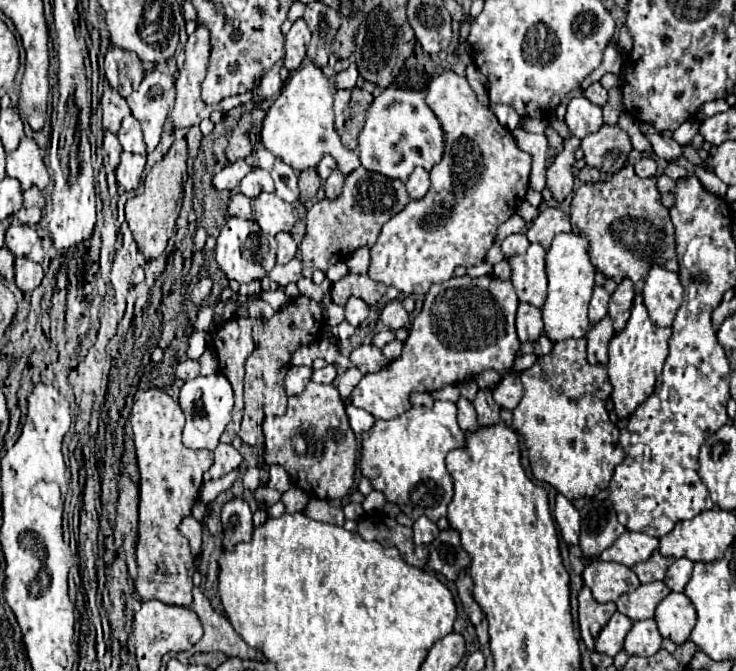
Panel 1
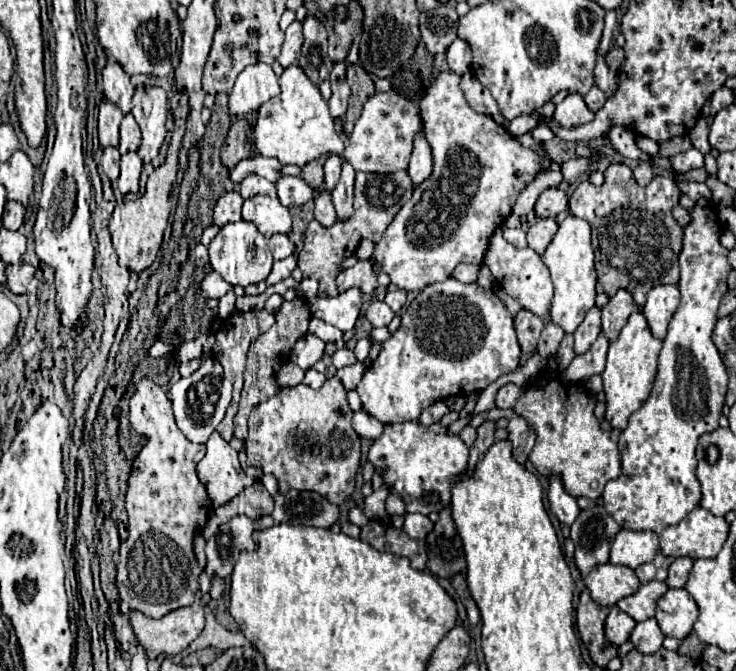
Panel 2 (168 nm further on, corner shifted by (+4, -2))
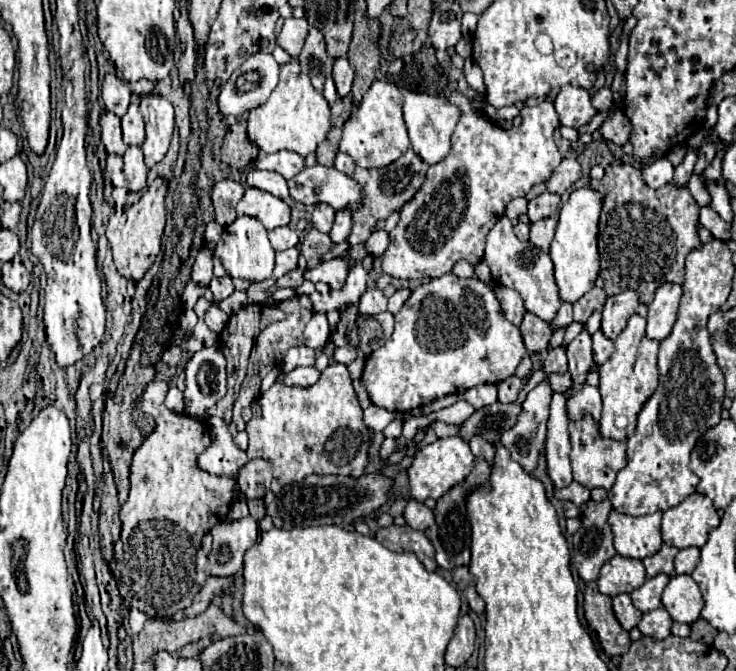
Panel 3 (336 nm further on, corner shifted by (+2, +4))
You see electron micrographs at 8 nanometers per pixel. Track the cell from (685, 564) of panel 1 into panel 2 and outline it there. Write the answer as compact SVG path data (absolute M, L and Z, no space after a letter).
M682 556L682 558L676 558L668 570L668 580L666 584L670 588L684 588L688 576L690 576L690 570L692 570L692 564L694 560L688 558L688 556Z

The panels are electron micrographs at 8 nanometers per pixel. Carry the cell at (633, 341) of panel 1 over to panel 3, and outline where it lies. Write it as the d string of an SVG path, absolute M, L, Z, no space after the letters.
M634 314L626 328L614 342L612 358L600 366L600 394L602 394L602 420L600 432L602 436L626 440L636 428L636 414L644 406L644 402L654 394L658 386L658 340L650 340L646 336L646 318Z

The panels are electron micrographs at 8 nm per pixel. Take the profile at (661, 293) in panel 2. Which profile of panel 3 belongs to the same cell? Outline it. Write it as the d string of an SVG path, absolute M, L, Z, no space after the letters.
M662 284L656 290L656 296L652 304L648 306L648 326L646 326L646 336L654 340L664 340L674 322L676 322L676 312L678 312L678 302L682 298L682 286L678 284Z

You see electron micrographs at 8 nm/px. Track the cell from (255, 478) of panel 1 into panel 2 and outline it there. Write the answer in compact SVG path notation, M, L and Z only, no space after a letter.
M214 432L206 442L206 456L196 466L200 482L208 488L214 508L230 502L242 490L252 486L255 480L240 468L238 452Z

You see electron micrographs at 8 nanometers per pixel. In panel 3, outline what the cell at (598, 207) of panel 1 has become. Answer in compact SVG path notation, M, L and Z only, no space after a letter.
M614 162L606 168L606 174L602 180L590 180L588 188L604 194L602 200L602 214L600 214L600 234L598 234L598 252L602 260L602 278L604 278L604 292L608 296L618 294L620 290L636 290L642 304L650 304L654 298L654 292L664 282L684 284L684 258L688 250L700 248L698 238L698 210L700 206L692 198L690 190L686 186L666 184L658 190L652 190L646 186L646 182L640 176L640 168L628 162Z

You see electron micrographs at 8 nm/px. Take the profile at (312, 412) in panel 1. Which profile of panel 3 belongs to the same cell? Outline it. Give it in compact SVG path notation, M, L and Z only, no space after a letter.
M332 364L322 374L320 380L314 386L300 388L300 386L288 386L284 382L274 382L270 390L266 390L254 404L252 404L252 420L246 424L246 432L250 438L248 444L248 458L262 458L272 464L274 480L272 480L272 492L278 492L284 484L300 482L310 474L326 476L352 476L360 478L366 462L368 462L368 440L370 432L362 422L362 408L356 400L350 372L344 364Z

